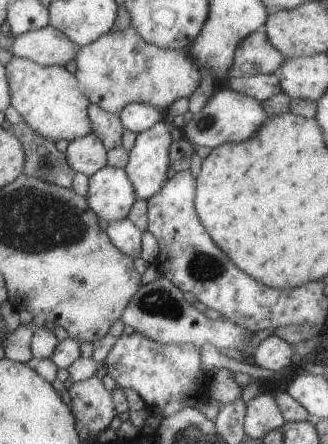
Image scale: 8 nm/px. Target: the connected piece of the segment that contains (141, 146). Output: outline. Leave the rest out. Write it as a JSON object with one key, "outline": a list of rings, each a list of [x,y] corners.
{"outline":[[[163,121],[137,135],[124,169],[138,199],[149,200],[168,181],[172,140],[171,132]]]}

